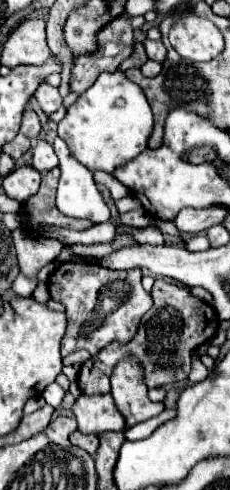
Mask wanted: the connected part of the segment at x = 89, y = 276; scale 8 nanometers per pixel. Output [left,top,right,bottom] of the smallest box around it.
[48,261,152,355]

